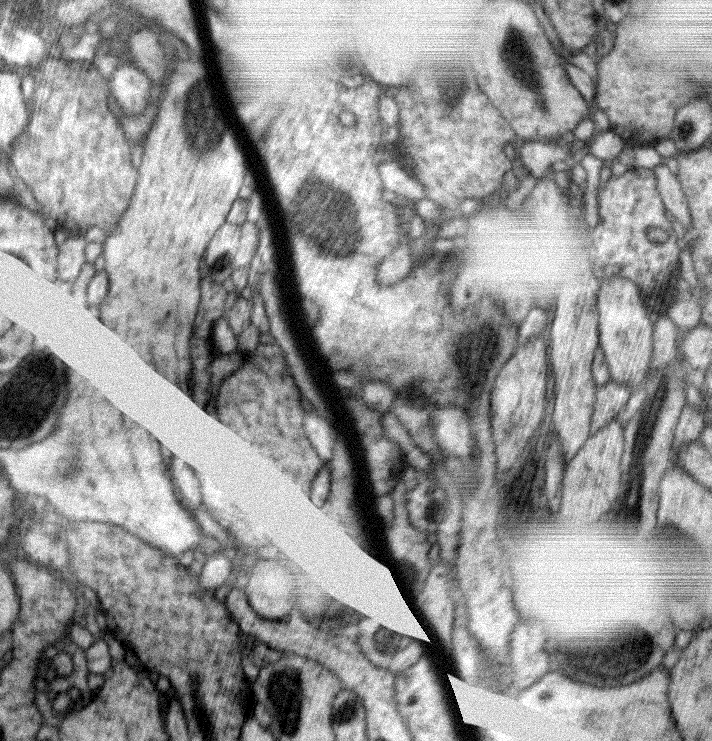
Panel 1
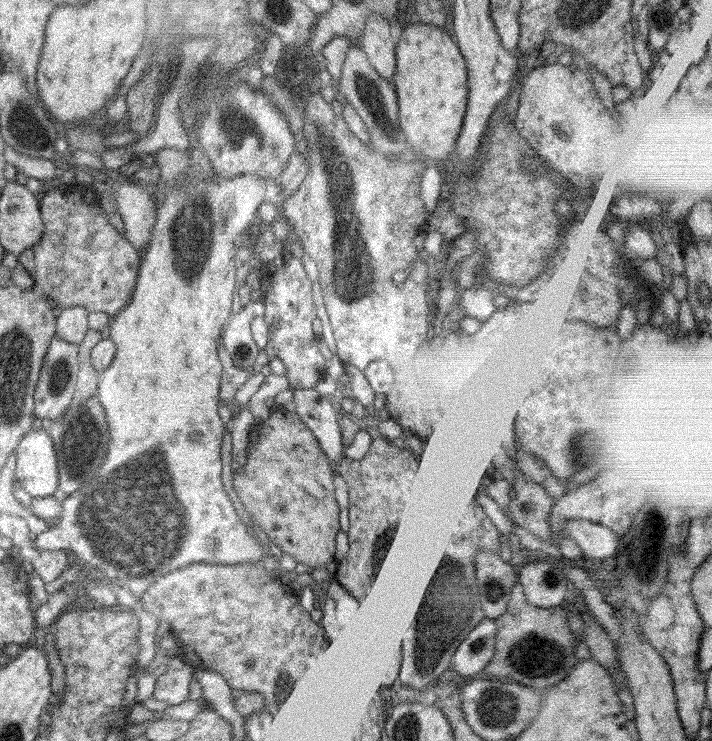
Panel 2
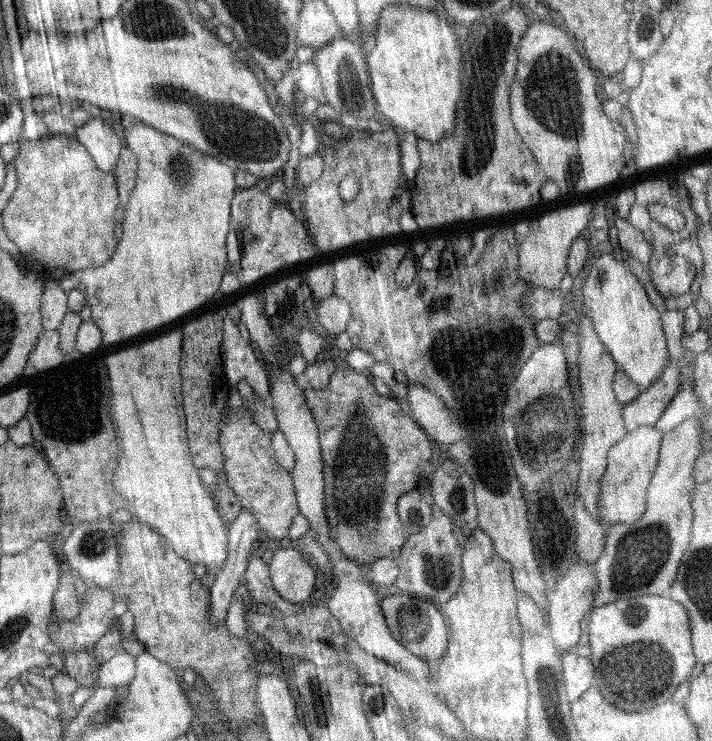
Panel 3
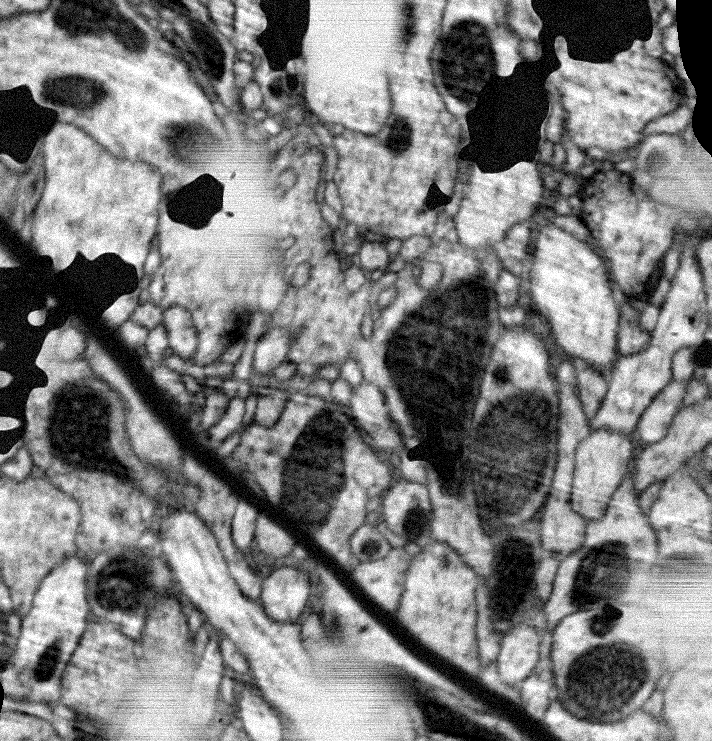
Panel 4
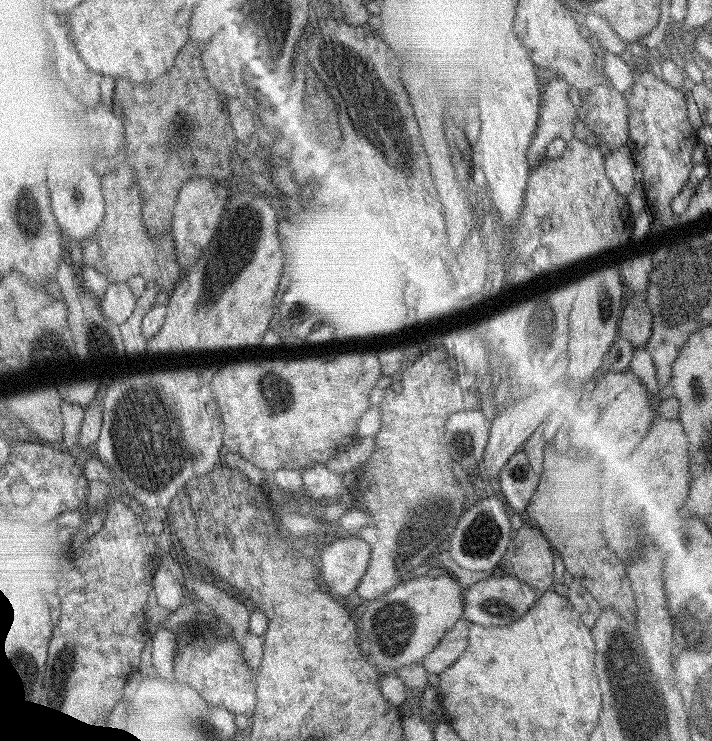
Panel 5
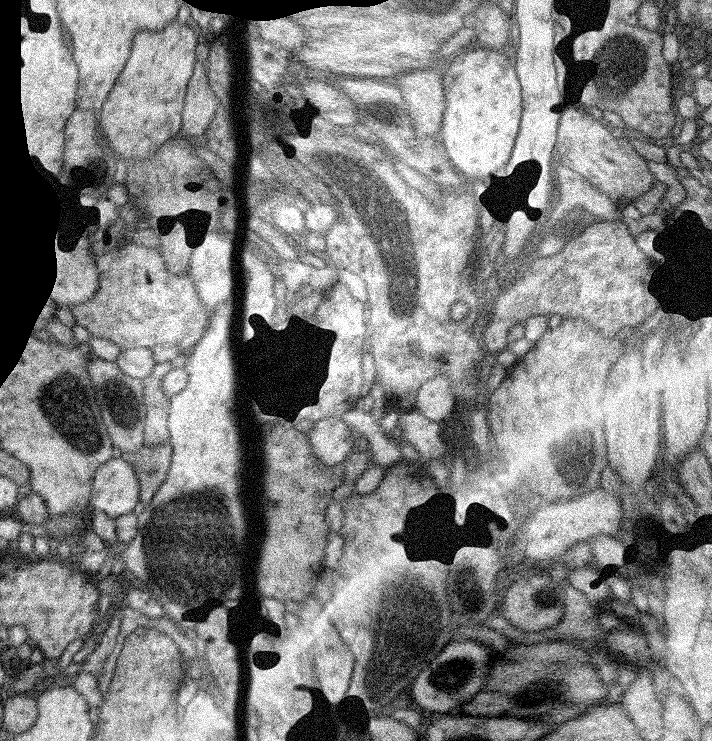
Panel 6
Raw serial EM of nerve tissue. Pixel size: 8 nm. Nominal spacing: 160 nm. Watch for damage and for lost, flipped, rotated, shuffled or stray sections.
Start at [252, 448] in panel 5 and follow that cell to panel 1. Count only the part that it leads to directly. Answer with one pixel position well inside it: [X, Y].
[261, 414]

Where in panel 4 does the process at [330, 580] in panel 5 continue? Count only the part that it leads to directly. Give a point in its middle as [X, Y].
[284, 593]

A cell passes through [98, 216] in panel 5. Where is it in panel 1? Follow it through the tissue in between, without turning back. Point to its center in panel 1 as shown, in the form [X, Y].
[5, 112]

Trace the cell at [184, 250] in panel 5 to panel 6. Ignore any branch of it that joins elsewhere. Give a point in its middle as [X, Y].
[215, 266]

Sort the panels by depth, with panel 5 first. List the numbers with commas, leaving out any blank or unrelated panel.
5, 6, 2, 1, 3, 4

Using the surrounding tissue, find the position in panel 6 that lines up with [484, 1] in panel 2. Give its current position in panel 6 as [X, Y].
[541, 36]

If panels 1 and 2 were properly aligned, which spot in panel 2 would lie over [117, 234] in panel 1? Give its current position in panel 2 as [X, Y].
[119, 307]

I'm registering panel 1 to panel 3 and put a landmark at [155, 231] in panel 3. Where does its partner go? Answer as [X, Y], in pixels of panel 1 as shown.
[171, 162]

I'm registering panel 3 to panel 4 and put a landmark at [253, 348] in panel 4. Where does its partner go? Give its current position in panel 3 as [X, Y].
[303, 308]

